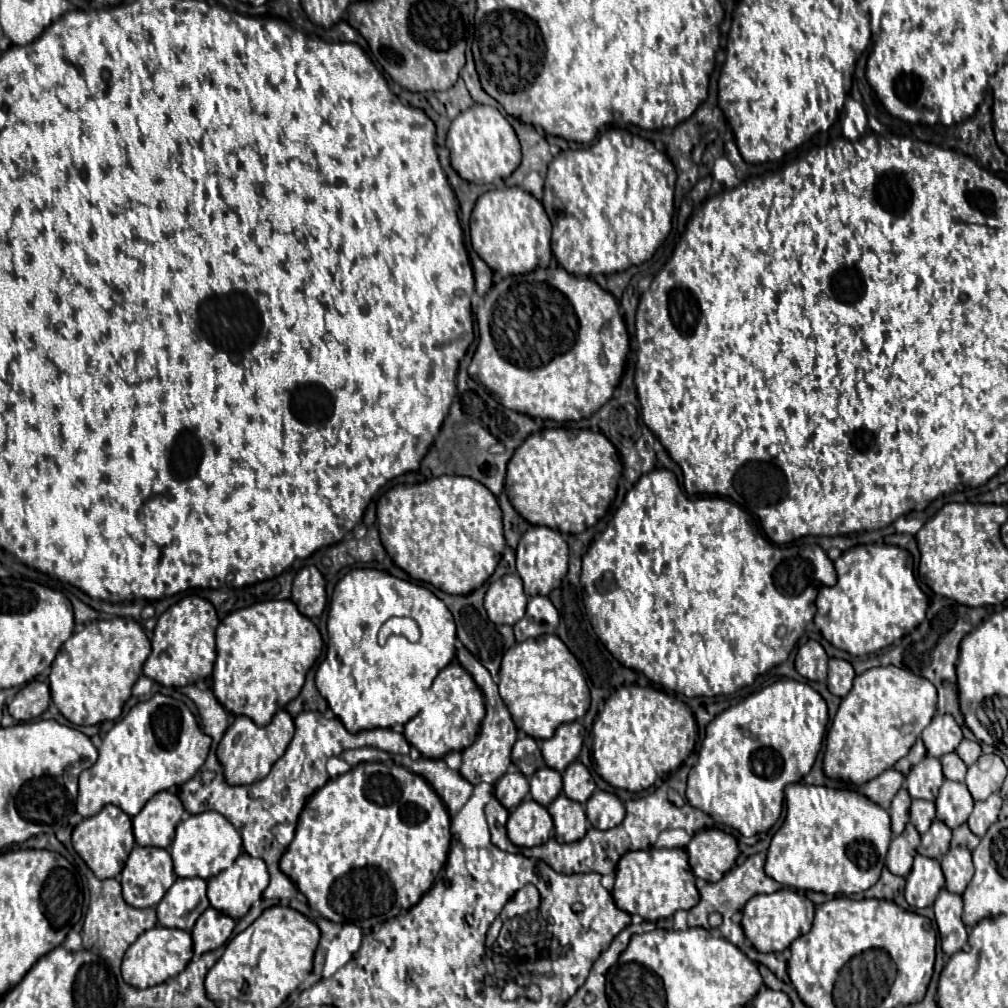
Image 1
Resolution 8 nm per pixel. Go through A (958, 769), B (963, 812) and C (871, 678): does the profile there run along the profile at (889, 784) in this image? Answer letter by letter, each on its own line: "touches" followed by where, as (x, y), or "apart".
A: apart
B: apart
C: touches (876, 776)

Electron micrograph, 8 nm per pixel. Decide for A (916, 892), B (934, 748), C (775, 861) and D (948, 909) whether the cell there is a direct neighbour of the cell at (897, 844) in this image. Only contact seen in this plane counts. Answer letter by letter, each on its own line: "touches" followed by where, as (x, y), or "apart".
A: touches (912, 865)
B: apart
C: touches (887, 851)
D: apart

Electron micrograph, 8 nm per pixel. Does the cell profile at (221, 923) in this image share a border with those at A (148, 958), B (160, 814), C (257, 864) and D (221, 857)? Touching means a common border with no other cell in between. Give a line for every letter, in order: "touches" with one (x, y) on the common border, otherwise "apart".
A: touches (192, 944)
B: apart
C: touches (223, 913)
D: apart

